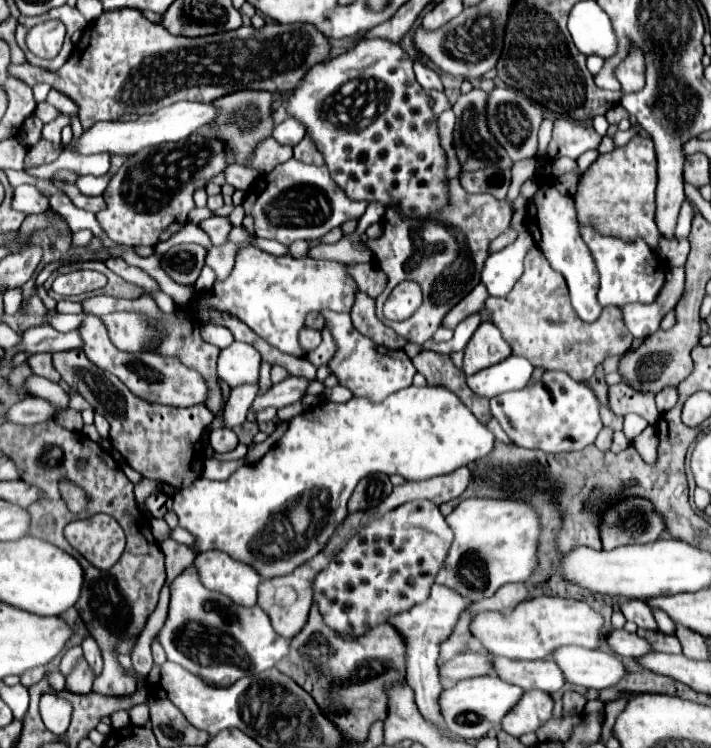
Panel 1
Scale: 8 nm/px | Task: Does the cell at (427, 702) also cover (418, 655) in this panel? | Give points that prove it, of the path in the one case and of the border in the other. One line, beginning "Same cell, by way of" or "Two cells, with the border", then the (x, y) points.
Same cell, by way of (427, 701), (424, 672)

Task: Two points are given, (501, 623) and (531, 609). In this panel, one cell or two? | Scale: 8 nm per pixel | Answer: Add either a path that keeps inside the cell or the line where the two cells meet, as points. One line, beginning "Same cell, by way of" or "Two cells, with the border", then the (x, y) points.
Same cell, by way of (518, 625)

